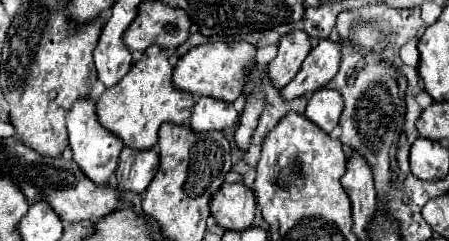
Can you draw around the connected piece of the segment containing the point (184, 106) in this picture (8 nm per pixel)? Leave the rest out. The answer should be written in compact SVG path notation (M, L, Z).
M151 46L143 52L131 70L111 88L107 88L95 102L99 122L119 136L125 146L135 150L149 150L157 142L157 130L163 122L183 124L191 118L193 96L181 92L173 86L173 66L167 60L167 54L159 46Z

